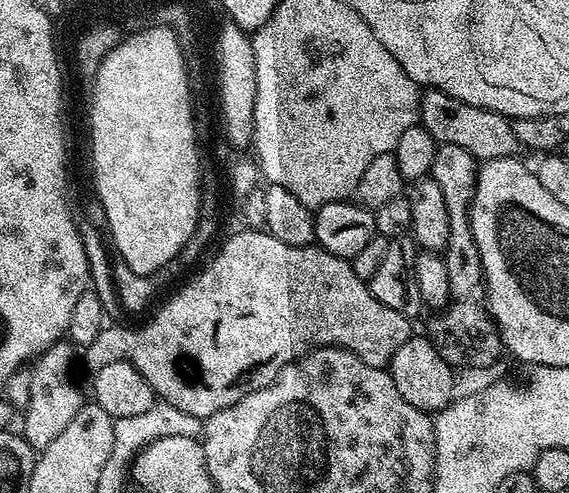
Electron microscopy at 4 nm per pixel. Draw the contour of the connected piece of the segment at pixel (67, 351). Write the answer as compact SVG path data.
M65 338L58 340L32 361L31 402L23 410L23 435L26 442L35 450L51 446L51 442L55 442L55 438L59 438L59 434L67 430L71 418L75 418L82 404L86 403L86 393L85 396L81 393L81 388L77 385L77 376L73 373L76 364L79 364L78 349Z

